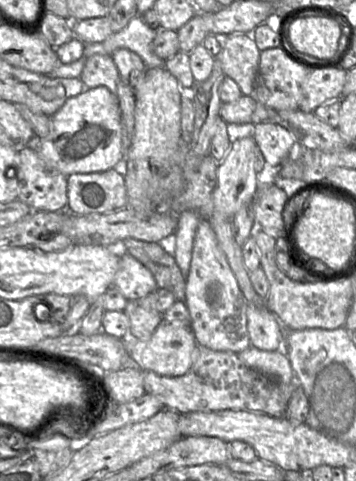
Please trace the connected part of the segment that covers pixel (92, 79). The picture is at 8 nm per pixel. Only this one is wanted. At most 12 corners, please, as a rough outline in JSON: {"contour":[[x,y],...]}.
{"contour":[[111,55],[87,57],[80,79],[117,95],[120,75]]}

